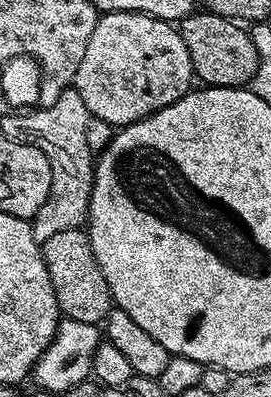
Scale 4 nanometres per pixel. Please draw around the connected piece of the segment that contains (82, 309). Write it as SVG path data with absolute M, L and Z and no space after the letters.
M82 228L60 230L60 234L52 234L52 238L41 241L40 247L56 290L59 313L67 320L101 325L111 310L112 301L100 262L96 262L96 254L92 254L89 235Z

